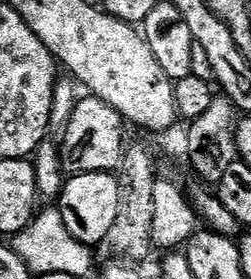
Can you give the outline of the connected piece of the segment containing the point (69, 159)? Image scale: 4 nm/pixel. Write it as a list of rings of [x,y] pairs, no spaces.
[[[94,96],[80,97],[79,103],[73,108],[73,116],[69,116],[66,126],[62,127],[63,142],[58,143],[59,162],[63,165],[64,175],[88,174],[89,172],[101,172],[110,174],[118,171],[119,165],[123,163],[124,153],[129,145],[129,139],[125,131],[123,117],[119,115],[109,104],[105,104]]]

